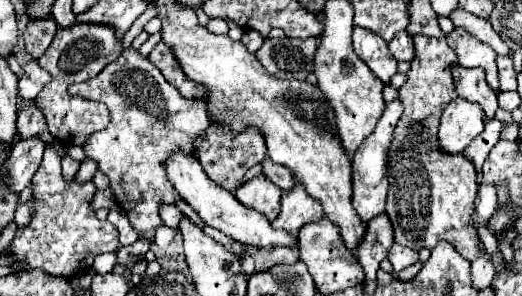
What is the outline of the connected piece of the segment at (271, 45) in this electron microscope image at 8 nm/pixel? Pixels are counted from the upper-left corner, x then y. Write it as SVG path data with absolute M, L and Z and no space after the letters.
M265 38L257 50L259 62L277 78L305 80L313 72L313 56L317 38L291 40L291 38Z

